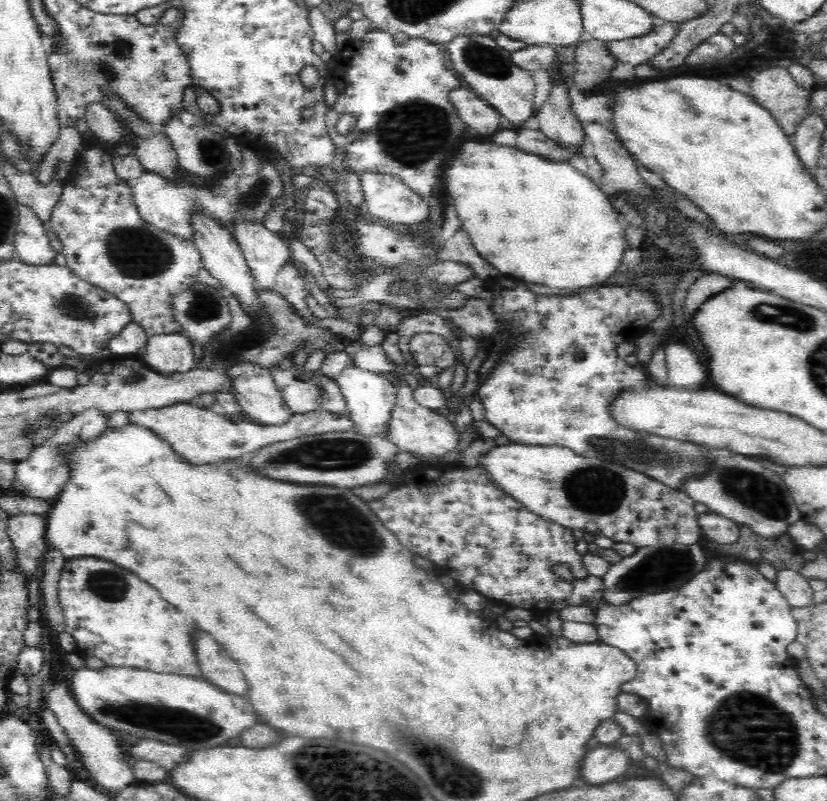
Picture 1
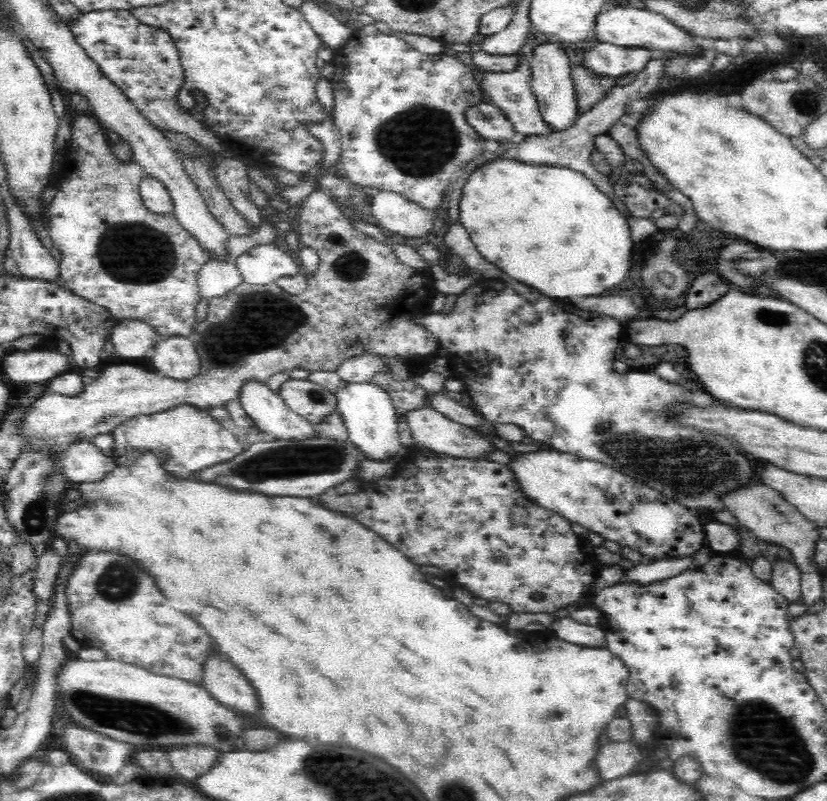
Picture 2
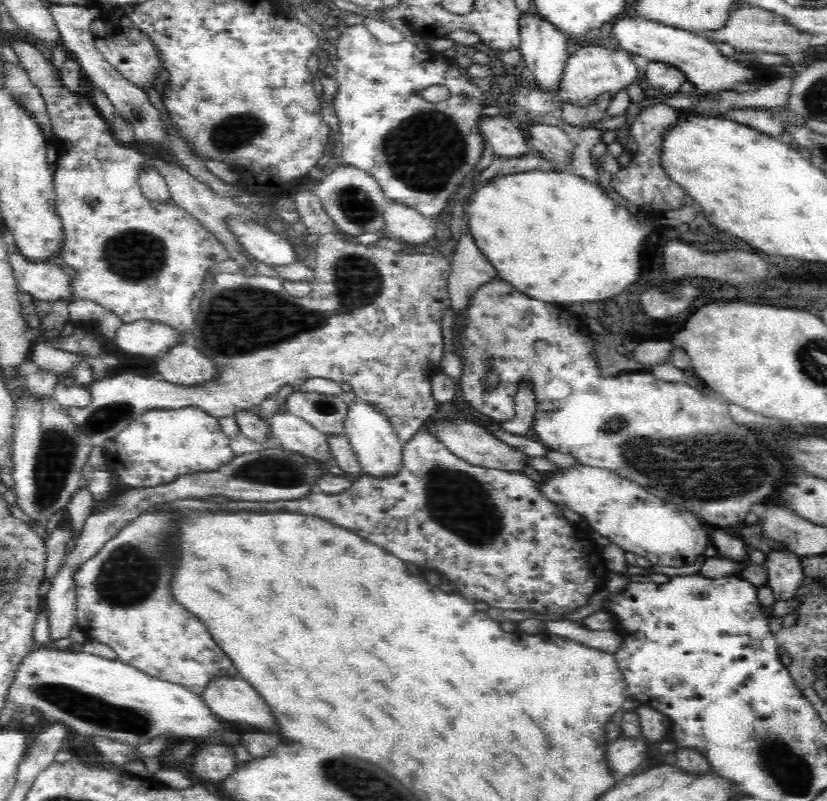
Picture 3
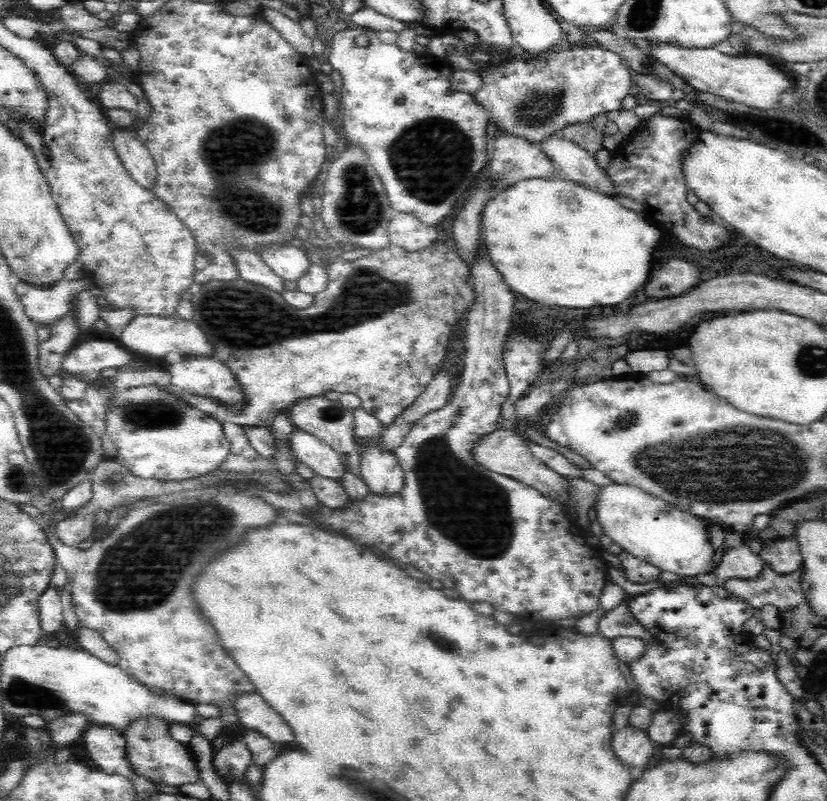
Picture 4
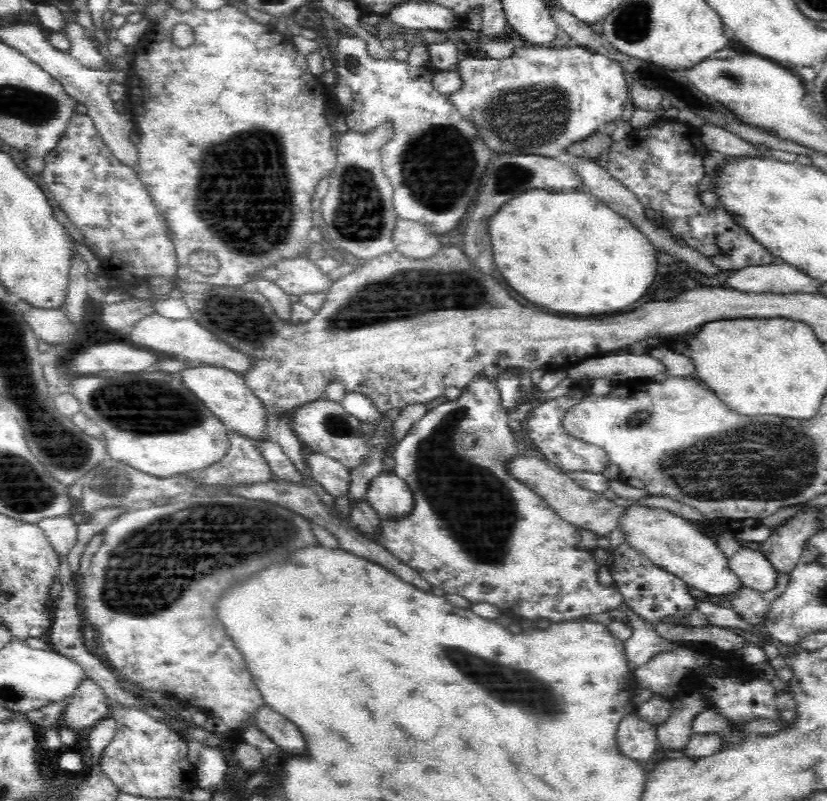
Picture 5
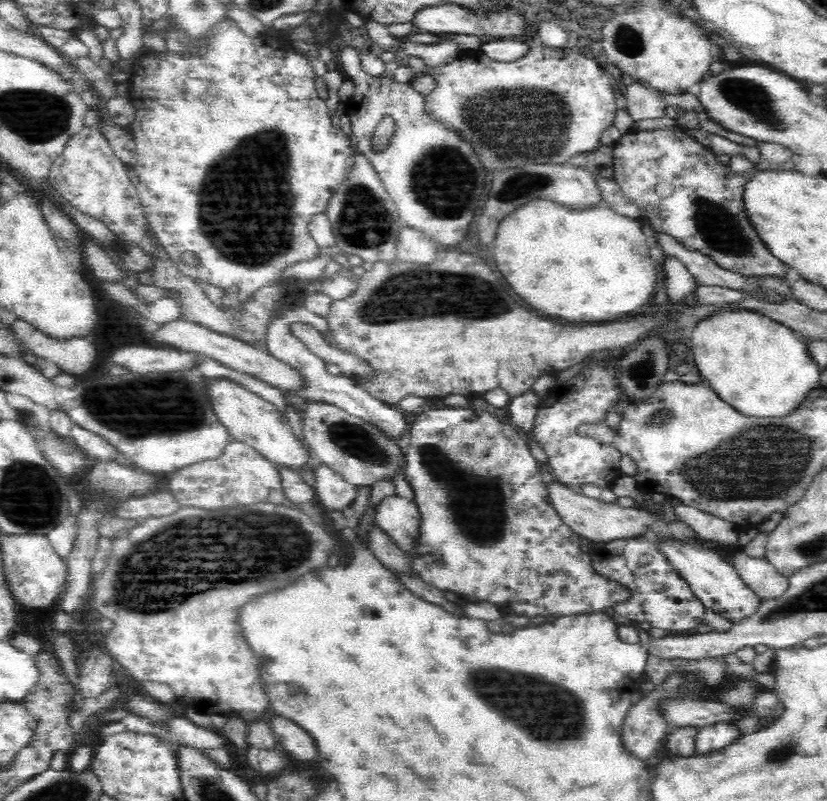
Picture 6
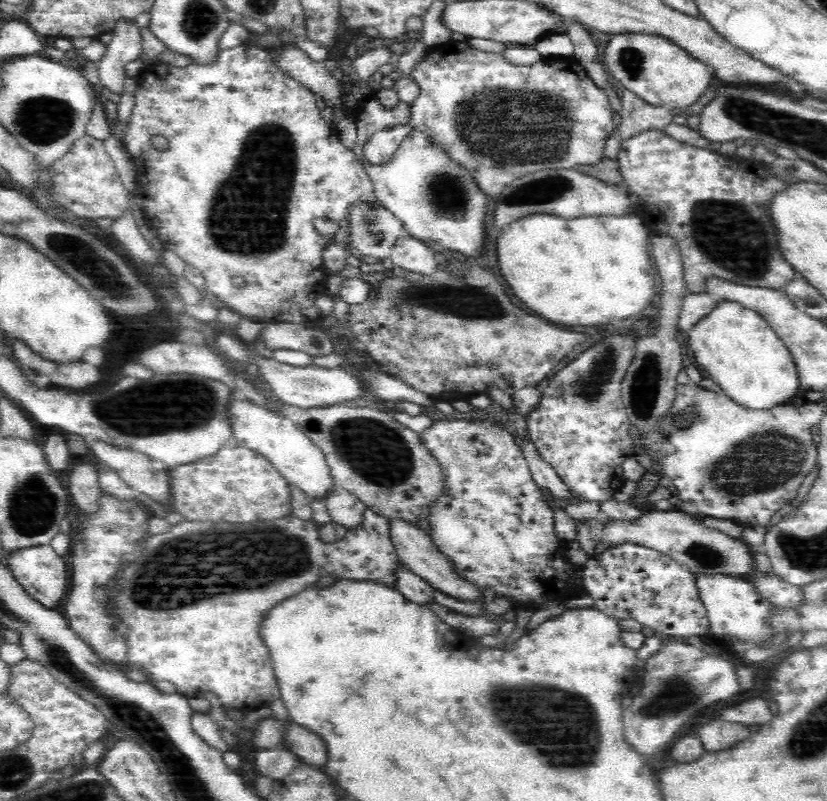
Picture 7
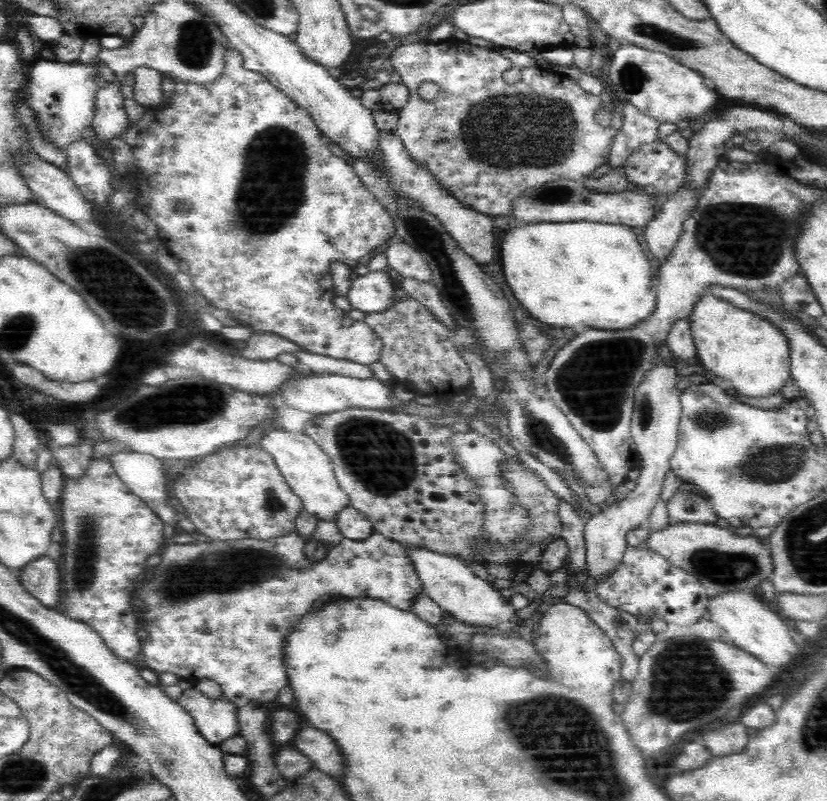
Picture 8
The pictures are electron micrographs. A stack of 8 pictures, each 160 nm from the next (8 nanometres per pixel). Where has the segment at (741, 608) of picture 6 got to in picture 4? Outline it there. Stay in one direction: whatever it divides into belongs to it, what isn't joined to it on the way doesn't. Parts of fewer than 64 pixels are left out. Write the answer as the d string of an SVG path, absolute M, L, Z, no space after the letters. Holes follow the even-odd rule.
M616 483L602 486L598 492L598 500L596 500L596 515L597 521L603 528L603 534L610 537L613 544L619 545L624 551L653 564L661 571L668 570L668 572L675 572L686 577L706 574L716 568L712 561L715 551L712 548L706 526L696 516L690 516L688 512L682 512L682 510L674 508L672 504L668 504L648 492Z

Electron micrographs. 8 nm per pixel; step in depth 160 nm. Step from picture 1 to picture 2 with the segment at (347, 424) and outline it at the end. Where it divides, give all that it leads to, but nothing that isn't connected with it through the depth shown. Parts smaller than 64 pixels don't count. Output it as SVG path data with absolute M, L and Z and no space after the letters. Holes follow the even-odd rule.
M180 405L151 415L136 415L113 430L115 462L132 464L142 454L156 455L164 470L178 478L190 478L192 472L226 463L244 450L244 444L205 409Z

